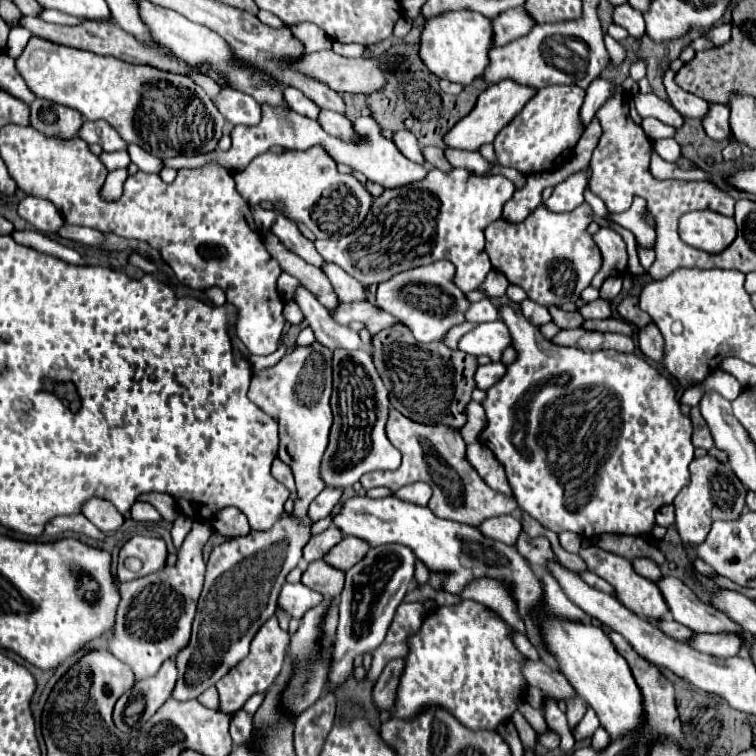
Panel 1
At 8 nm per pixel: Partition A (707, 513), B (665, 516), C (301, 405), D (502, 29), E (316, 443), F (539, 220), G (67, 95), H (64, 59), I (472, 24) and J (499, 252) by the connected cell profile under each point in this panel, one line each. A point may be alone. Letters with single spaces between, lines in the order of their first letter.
A
B
C E
D
F J
G H
I

